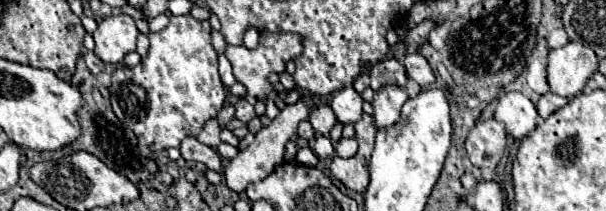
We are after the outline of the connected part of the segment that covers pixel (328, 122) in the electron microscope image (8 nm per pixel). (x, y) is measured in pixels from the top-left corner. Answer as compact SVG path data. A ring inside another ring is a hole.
M319 105L313 113L311 113L311 125L317 133L321 133L323 137L329 137L331 127L337 123L333 109L329 109L329 105Z

